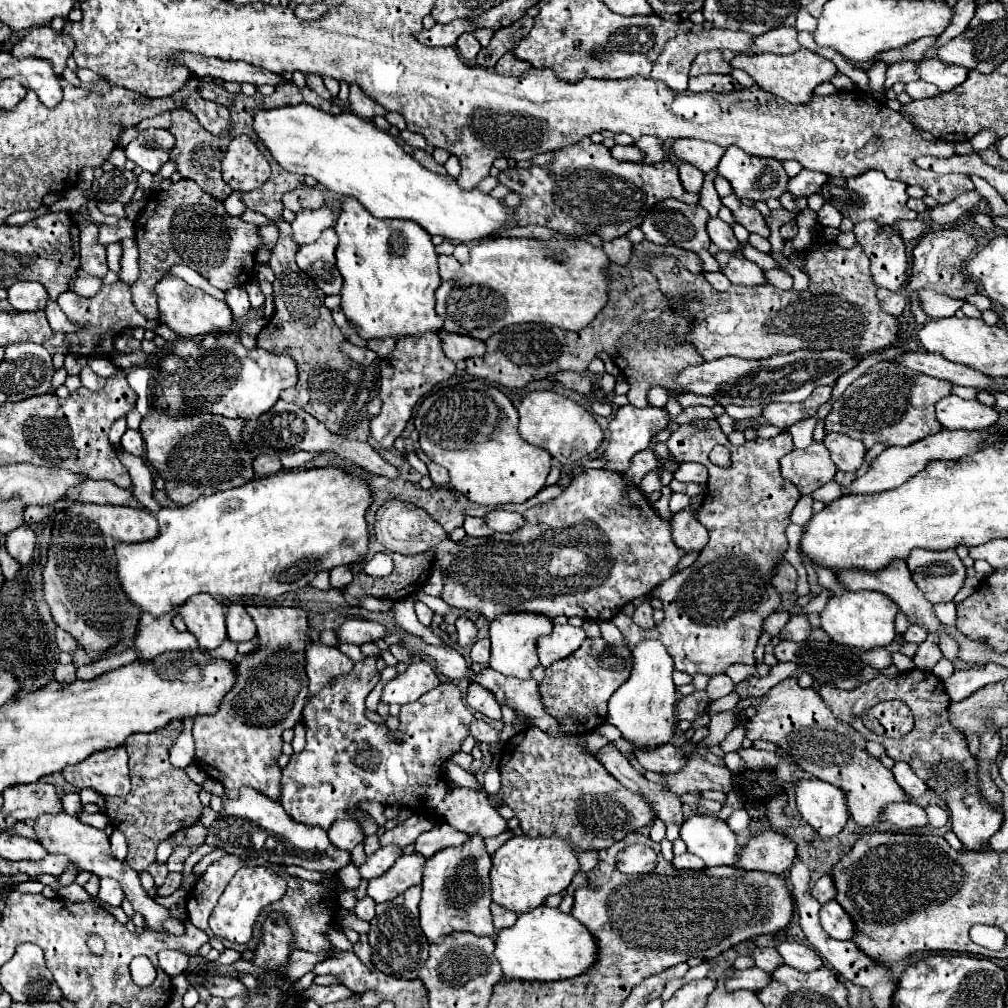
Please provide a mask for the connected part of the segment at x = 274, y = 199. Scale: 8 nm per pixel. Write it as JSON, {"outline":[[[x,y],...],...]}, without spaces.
{"outline":[[[274,161],[270,165],[272,165],[270,179],[262,187],[244,193],[242,199],[250,211],[258,211],[268,219],[278,219],[284,209],[282,195],[290,189],[304,185],[304,175],[288,175],[288,171],[282,171],[282,167]]]}

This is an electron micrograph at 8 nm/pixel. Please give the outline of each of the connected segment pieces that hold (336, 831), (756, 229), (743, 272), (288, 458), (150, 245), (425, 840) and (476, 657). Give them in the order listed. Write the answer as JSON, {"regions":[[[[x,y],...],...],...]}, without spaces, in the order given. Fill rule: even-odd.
{"regions":[[[[338,819],[338,821],[330,827],[328,837],[330,837],[330,841],[332,841],[336,847],[340,847],[340,849],[344,849],[344,851],[352,851],[352,849],[364,839],[358,823],[352,821],[352,819]]],[[[734,193],[728,195],[728,197],[724,197],[722,203],[732,211],[736,223],[744,225],[750,233],[758,233],[758,235],[762,235],[762,237],[768,237],[768,235],[770,235],[770,229],[768,229],[764,217],[760,215],[760,211],[758,211],[756,207],[744,205],[742,199],[736,197]]],[[[730,257],[728,265],[724,267],[722,273],[724,273],[734,285],[752,287],[752,285],[760,285],[760,283],[766,281],[764,271],[762,271],[756,263],[748,261],[748,259],[744,259],[744,257]]],[[[292,453],[292,455],[284,455],[282,457],[282,465],[286,467],[286,469],[300,469],[304,463],[308,463],[308,461],[312,461],[314,457],[316,457],[318,453]]],[[[182,179],[172,183],[168,191],[152,195],[146,209],[136,219],[134,229],[140,249],[140,277],[132,285],[132,297],[136,309],[148,319],[158,319],[154,285],[172,265],[184,263],[196,269],[210,281],[210,285],[222,291],[254,281],[256,253],[262,245],[258,227],[242,221],[240,217],[230,217],[220,199],[212,199],[212,195],[204,193],[192,181]]],[[[438,823],[438,825],[434,825],[434,829],[422,833],[416,839],[414,847],[416,847],[416,853],[420,853],[424,857],[432,857],[436,851],[440,851],[444,847],[462,845],[466,839],[468,839],[468,835],[456,831],[452,825],[448,825],[448,823],[442,823],[440,825]]],[[[484,638],[474,643],[472,651],[470,651],[470,659],[474,663],[489,664],[490,659],[490,639]]]]}

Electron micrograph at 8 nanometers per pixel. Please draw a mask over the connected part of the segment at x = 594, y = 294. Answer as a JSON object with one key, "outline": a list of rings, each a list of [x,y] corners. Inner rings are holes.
{"outline":[[[484,239],[470,247],[470,261],[460,267],[458,277],[436,289],[436,313],[444,319],[444,331],[480,341],[514,323],[548,323],[580,331],[606,305],[608,279],[602,273],[606,263],[606,253],[584,241]],[[552,251],[566,251],[568,261],[554,261]]]}

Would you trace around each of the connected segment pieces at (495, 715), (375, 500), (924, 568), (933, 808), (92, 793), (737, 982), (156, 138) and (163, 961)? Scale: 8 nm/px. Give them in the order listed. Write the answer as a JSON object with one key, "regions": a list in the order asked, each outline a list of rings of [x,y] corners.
{"regions":[[[[470,683],[468,693],[466,693],[466,701],[478,713],[482,713],[482,715],[486,715],[490,719],[500,719],[500,705],[496,703],[494,695],[488,689],[484,689],[484,687],[476,685],[476,683]]],[[[370,477],[370,479],[368,479],[368,485],[370,485],[370,493],[372,493],[372,505],[368,507],[368,513],[366,513],[368,527],[372,527],[372,523],[374,523],[374,513],[378,511],[378,507],[380,507],[384,501],[388,501],[388,499],[408,501],[408,503],[424,509],[432,519],[436,519],[436,521],[444,527],[446,533],[452,533],[456,527],[462,527],[462,523],[464,523],[464,519],[466,519],[468,515],[483,518],[492,509],[491,507],[478,505],[478,503],[472,503],[470,499],[466,499],[466,497],[462,497],[462,495],[456,495],[456,497],[454,497],[450,491],[442,491],[442,489],[434,489],[434,487],[428,489],[428,491],[424,491],[424,489],[420,489],[420,487],[412,485],[412,483],[404,483],[404,481],[400,481],[400,483],[398,483],[398,481],[390,481],[390,483],[388,483],[388,479],[384,479],[384,477]]],[[[914,549],[906,563],[914,583],[930,603],[952,601],[966,577],[966,567],[954,549]]],[[[929,805],[925,808],[931,827],[940,828],[947,824],[948,813],[937,805]]],[[[84,788],[79,792],[80,800],[82,803],[82,807],[80,812],[83,811],[83,808],[88,803],[96,803],[100,809],[102,810],[102,813],[106,815],[106,808],[104,805],[104,799],[103,796],[100,795],[98,792],[91,788]]],[[[750,967],[744,971],[734,971],[732,975],[724,977],[724,987],[728,993],[738,991],[738,989],[748,989],[748,991],[760,991],[766,983],[770,981],[770,973]]],[[[144,129],[134,141],[124,147],[124,151],[126,157],[138,167],[148,173],[156,173],[168,161],[168,153],[172,147],[174,137],[166,129]]],[[[160,951],[158,955],[158,961],[160,961],[160,967],[170,975],[170,977],[176,977],[180,973],[184,973],[188,969],[188,955],[180,953],[180,951]]]]}

